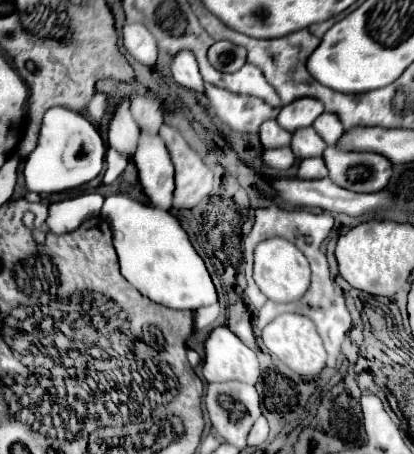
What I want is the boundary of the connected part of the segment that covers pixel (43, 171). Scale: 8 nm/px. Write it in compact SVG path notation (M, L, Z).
M53 107L45 113L35 151L23 163L27 189L35 193L61 193L85 185L101 173L103 159L105 143L95 125L91 125L81 113Z

